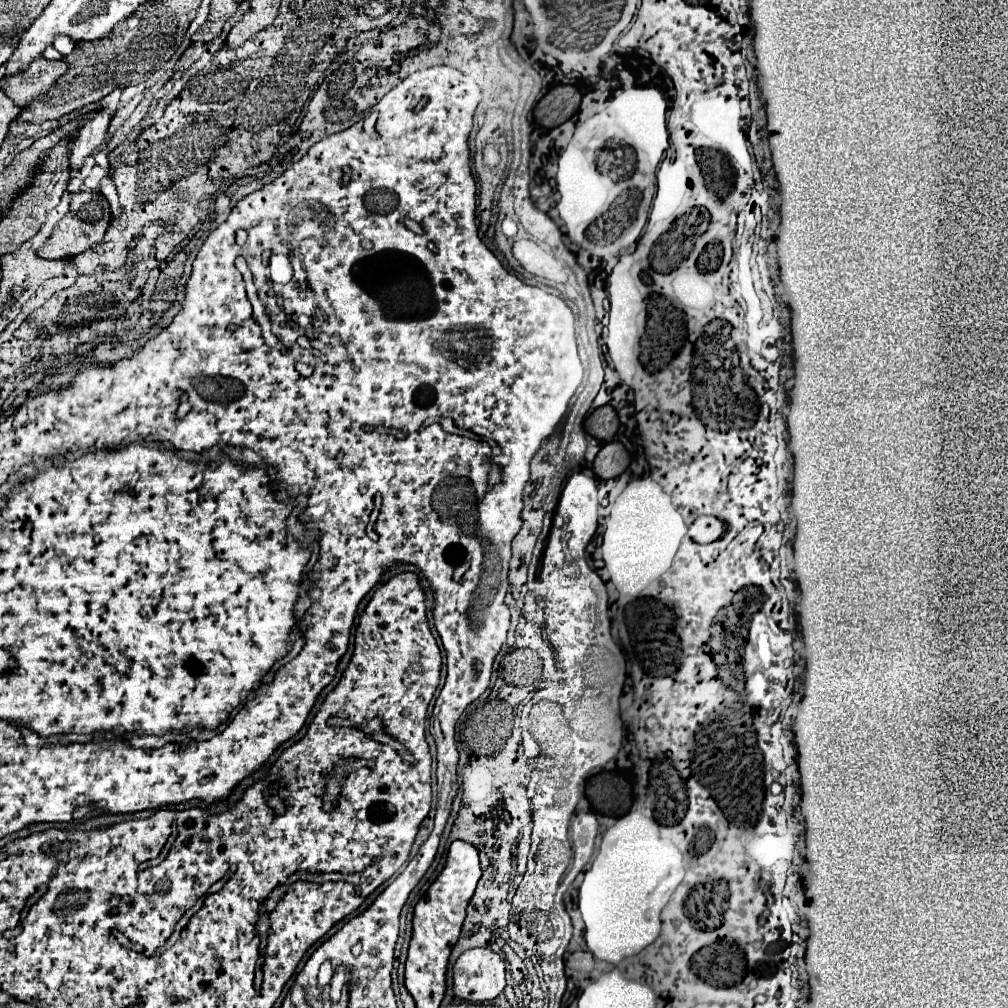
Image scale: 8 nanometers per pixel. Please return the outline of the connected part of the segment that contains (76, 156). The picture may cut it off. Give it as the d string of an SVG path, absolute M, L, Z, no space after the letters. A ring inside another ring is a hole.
M100 108L98 114L90 120L90 124L86 124L74 144L72 144L72 152L70 152L70 174L74 176L86 162L86 158L104 142L104 134L108 130L110 124L110 112L108 108Z

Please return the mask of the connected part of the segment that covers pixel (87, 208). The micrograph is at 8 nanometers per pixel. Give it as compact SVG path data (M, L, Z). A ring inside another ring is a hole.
M96 190L78 192L76 196L72 196L68 216L64 216L64 220L60 220L60 224L54 228L50 240L38 250L40 256L50 258L50 260L66 260L66 258L74 258L80 252L86 252L88 248L94 248L96 244L102 242L102 238L110 226L110 218L112 218L112 212L110 212L110 202L106 200L106 196L102 196Z

